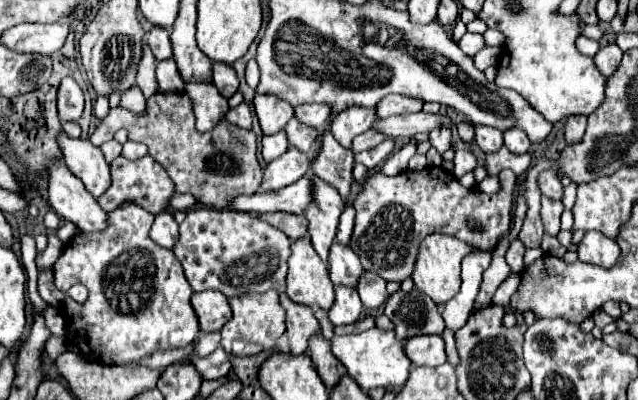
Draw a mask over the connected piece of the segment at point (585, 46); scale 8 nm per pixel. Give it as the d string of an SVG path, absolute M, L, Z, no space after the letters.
M578 37L578 49L580 49L584 55L594 57L594 55L598 53L598 49L600 49L600 43L596 43L596 41L588 39L588 37Z

